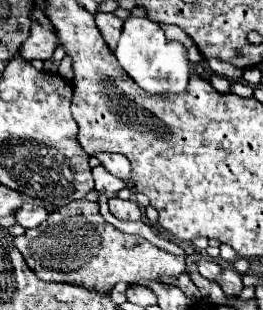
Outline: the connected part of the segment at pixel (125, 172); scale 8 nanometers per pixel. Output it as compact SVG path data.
M95 153L95 157L101 161L101 165L109 173L117 175L123 181L133 183L131 181L131 165L129 165L129 159L125 155L119 155L119 153Z

